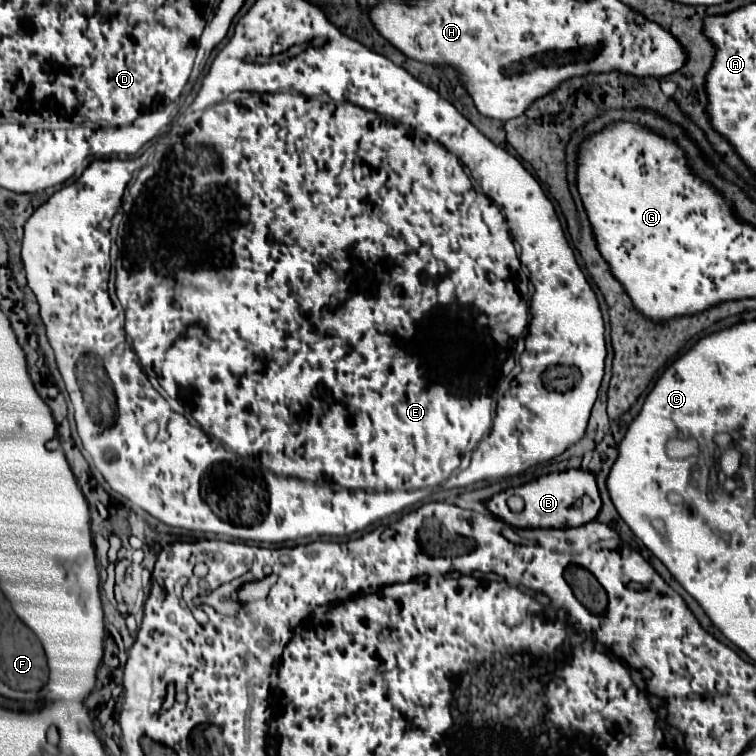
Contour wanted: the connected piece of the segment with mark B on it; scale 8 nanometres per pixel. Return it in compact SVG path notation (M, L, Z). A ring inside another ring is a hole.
M568 469L568 471L560 471L560 473L548 473L544 477L538 477L536 481L524 483L520 487L514 489L506 489L498 495L494 495L486 507L492 511L492 515L502 517L502 521L514 525L514 527L522 527L522 529L534 529L534 527L580 527L582 523L588 523L592 519L598 517L602 499L600 499L600 491L596 485L596 477L590 471L584 469ZM512 495L520 495L526 503L522 513L514 513L508 509L506 501Z

